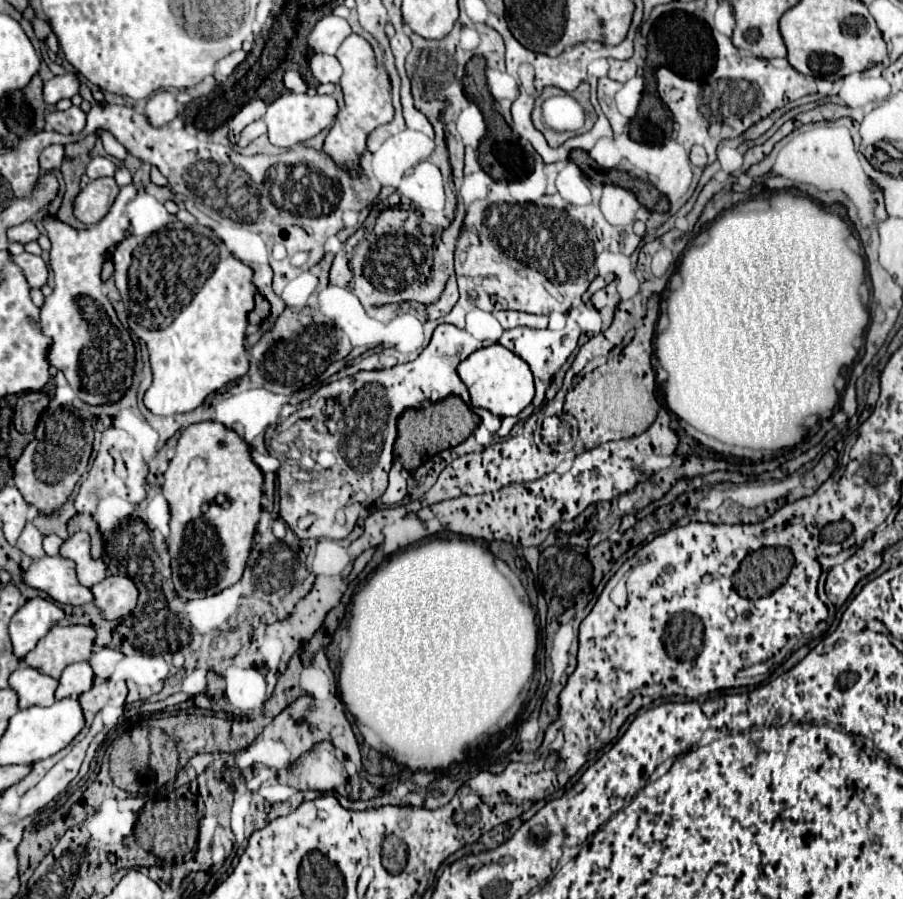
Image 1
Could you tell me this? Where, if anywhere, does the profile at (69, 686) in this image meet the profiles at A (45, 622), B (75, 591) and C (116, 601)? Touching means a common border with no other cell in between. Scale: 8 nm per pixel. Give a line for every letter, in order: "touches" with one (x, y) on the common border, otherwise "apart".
A: apart
B: apart
C: apart

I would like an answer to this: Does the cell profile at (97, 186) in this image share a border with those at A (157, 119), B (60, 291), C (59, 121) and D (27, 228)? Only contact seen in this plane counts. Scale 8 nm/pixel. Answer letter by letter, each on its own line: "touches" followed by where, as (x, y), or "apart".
A: apart
B: touches (107, 212)
C: apart
D: apart

